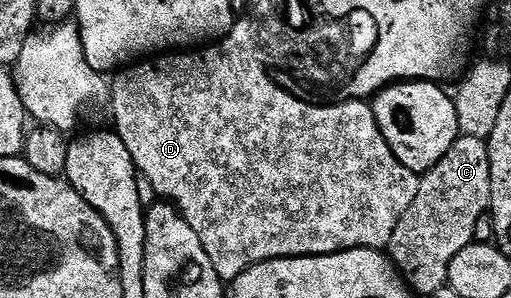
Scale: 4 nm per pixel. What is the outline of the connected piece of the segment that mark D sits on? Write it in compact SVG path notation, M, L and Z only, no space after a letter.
M243 19L236 20L227 36L220 37L206 47L195 47L190 51L168 51L150 59L136 60L118 70L113 80L109 85L109 106L111 105L111 113L115 116L114 132L119 134L125 147L129 147L129 155L136 170L145 179L149 179L156 198L174 205L185 223L189 223L189 227L197 231L197 239L201 239L201 247L205 247L205 255L209 255L213 271L217 271L224 282L234 281L249 267L282 257L320 257L330 253L344 253L346 249L386 250L393 239L393 231L397 231L397 223L401 223L401 215L405 215L405 211L409 211L413 204L413 199L417 199L420 174L405 167L397 159L397 155L393 155L385 135L381 135L377 127L374 108L366 100L321 105L296 95L290 89L281 88L278 80L267 74L267 69L259 58L255 33L251 30L250 23Z

